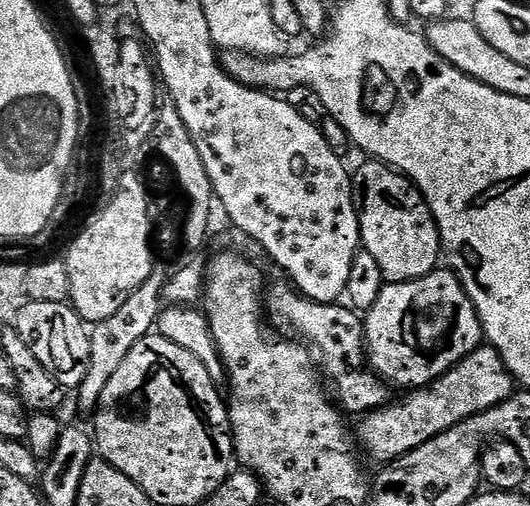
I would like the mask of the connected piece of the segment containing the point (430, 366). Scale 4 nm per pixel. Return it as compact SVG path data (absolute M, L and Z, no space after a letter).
M436 268L432 274L412 282L393 282L384 285L377 304L365 314L365 333L367 336L367 357L372 370L388 384L396 387L425 388L436 382L442 374L458 364L462 358L484 345L483 325L477 316L471 297L459 282L459 277L447 268Z

